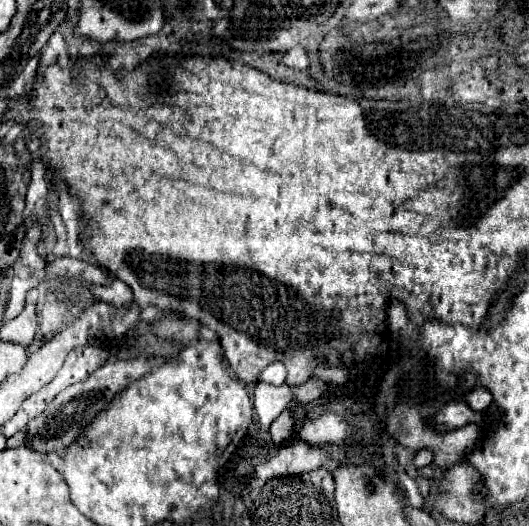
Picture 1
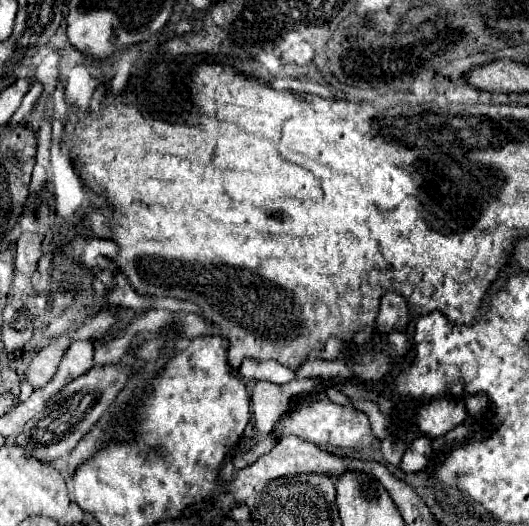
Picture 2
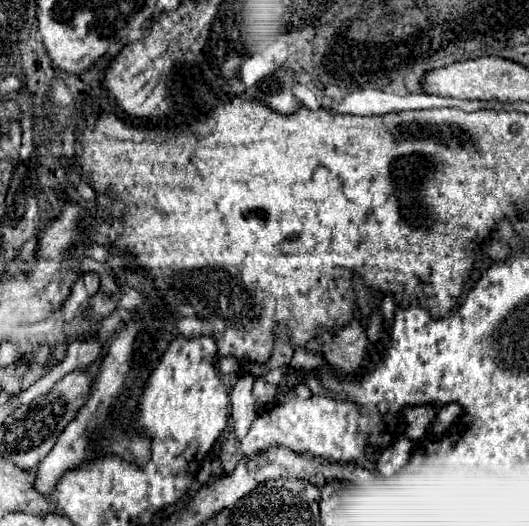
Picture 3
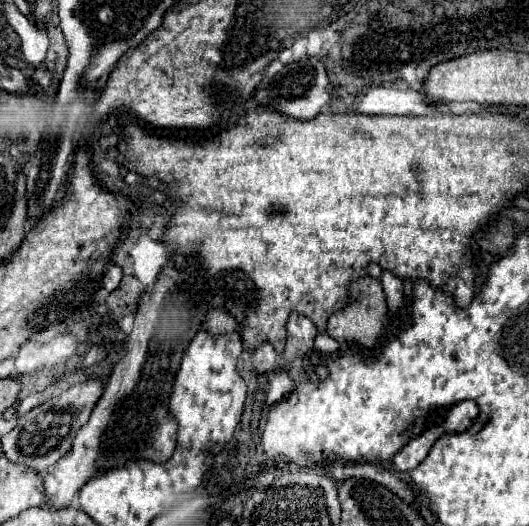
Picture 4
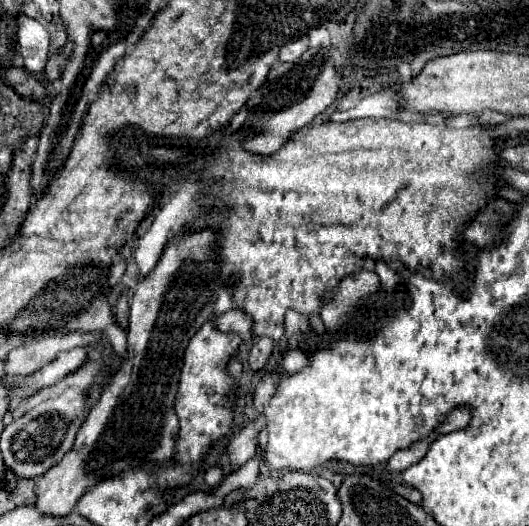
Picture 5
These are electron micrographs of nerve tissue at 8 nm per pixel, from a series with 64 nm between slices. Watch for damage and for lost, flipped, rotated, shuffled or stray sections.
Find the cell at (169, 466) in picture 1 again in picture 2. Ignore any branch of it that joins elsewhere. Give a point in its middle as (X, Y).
(198, 410)

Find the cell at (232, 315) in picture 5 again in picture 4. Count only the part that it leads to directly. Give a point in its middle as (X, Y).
(219, 323)

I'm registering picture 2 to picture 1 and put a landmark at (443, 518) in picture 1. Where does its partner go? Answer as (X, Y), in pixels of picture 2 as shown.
(443, 518)

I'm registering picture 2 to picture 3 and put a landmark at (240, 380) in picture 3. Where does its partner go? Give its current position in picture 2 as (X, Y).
(260, 376)

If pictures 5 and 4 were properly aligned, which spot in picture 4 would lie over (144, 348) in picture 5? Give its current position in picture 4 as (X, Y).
(144, 348)

